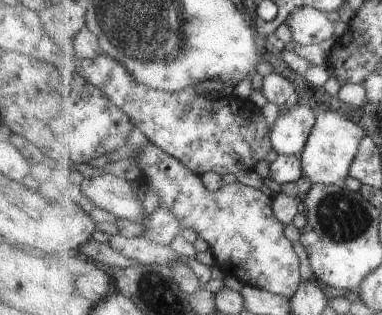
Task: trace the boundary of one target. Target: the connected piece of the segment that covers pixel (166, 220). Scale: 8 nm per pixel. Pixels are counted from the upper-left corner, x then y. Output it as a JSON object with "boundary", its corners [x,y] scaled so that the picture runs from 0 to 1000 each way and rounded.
{"boundary":[[[427,657],[401,673],[374,714],[382,724],[382,743],[369,752],[429,781],[442,781],[453,771],[453,759],[482,733],[461,683]]]}

